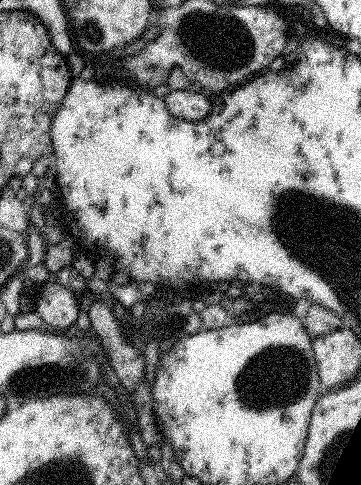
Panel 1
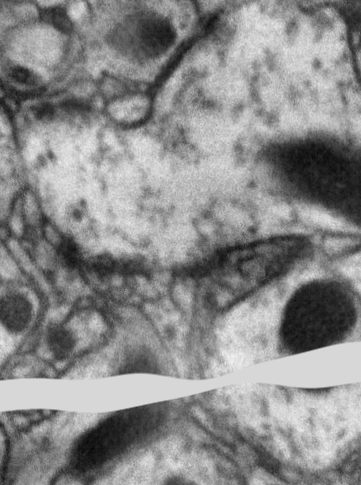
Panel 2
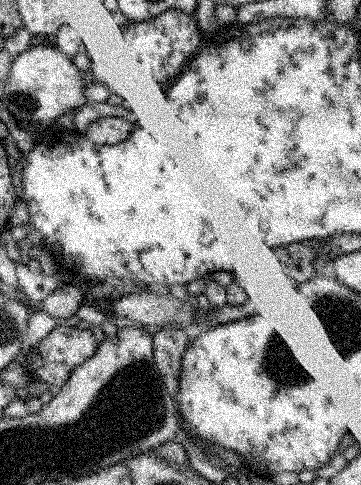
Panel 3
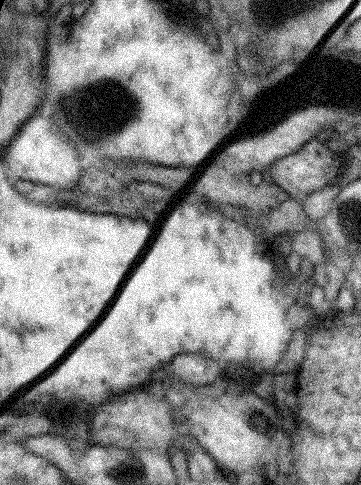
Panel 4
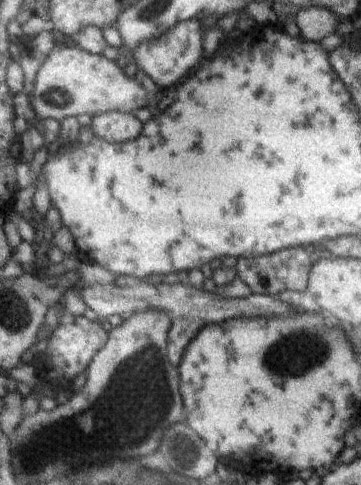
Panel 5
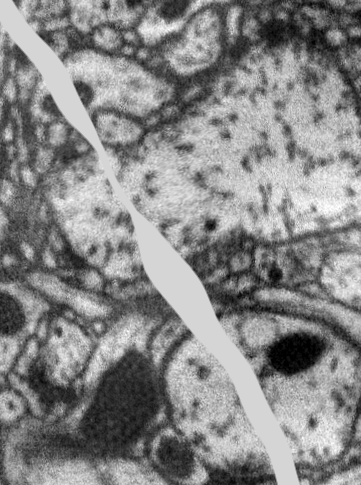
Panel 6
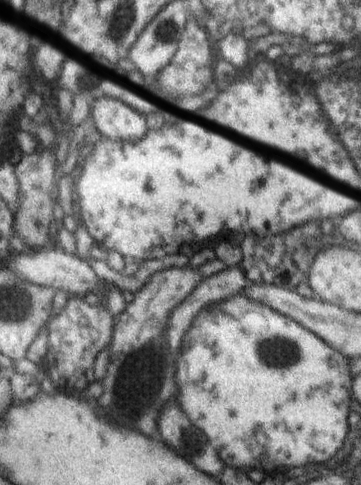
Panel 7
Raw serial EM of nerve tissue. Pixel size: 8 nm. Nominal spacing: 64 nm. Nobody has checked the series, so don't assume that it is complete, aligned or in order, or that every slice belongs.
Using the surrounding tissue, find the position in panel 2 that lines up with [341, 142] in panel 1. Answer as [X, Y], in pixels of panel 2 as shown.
[286, 68]

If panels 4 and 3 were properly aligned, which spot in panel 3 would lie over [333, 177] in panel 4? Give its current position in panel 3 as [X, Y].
[32, 357]

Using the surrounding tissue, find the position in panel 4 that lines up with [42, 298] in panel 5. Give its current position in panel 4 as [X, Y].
[321, 226]

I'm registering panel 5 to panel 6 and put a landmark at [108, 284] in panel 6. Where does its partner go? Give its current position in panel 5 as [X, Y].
[122, 276]

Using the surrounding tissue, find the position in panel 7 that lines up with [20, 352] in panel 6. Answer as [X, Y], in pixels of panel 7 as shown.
[30, 339]

